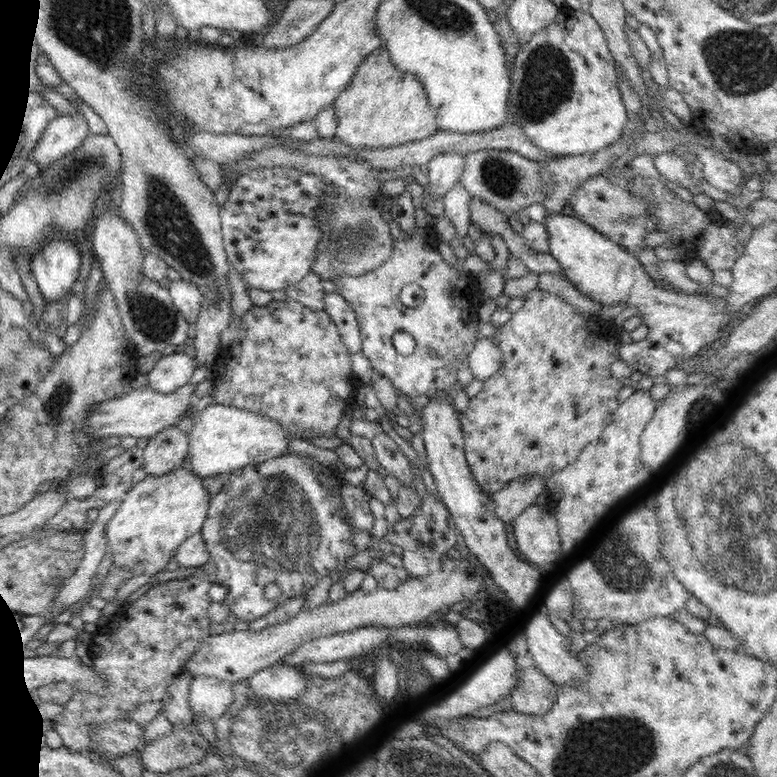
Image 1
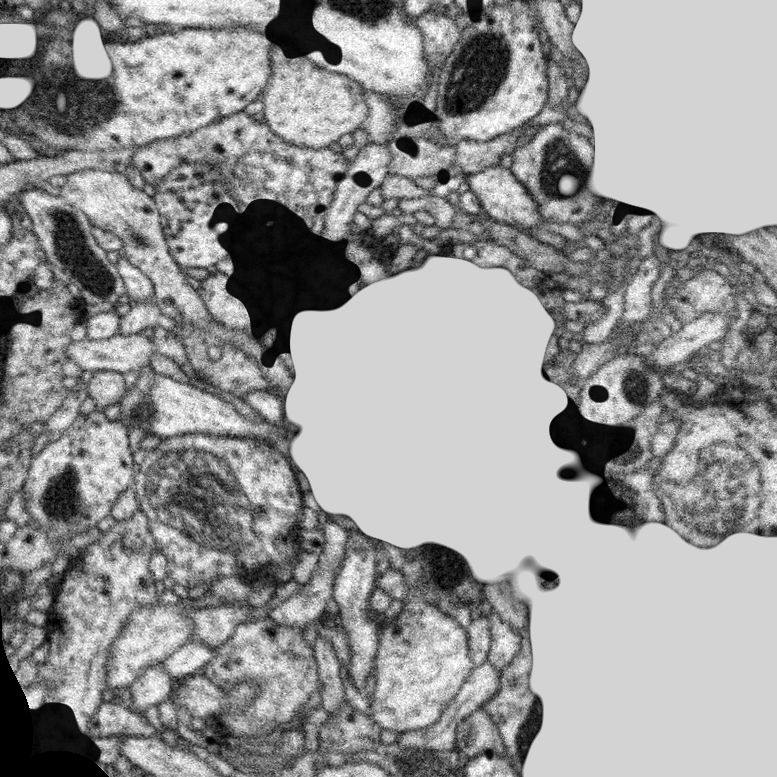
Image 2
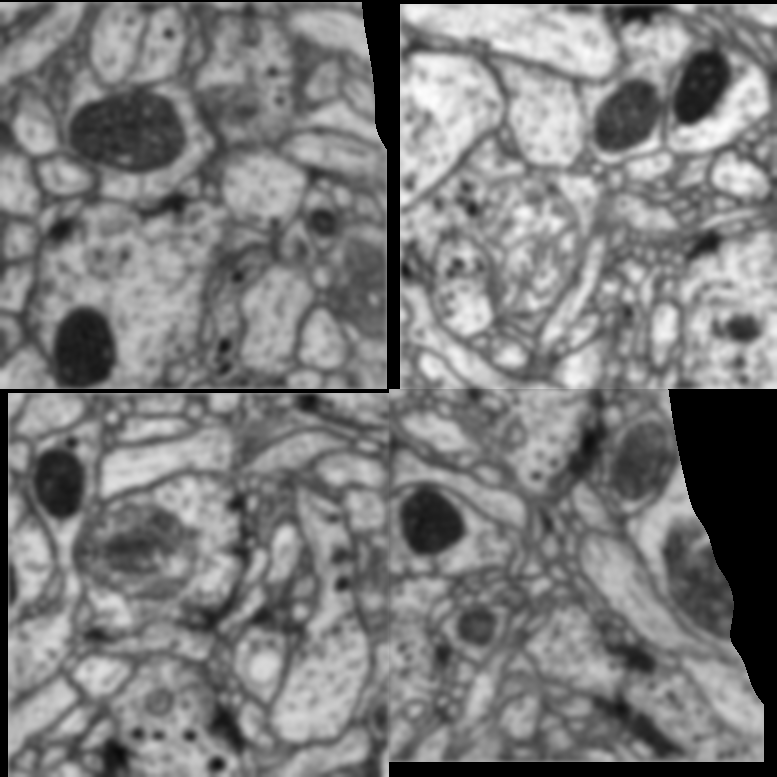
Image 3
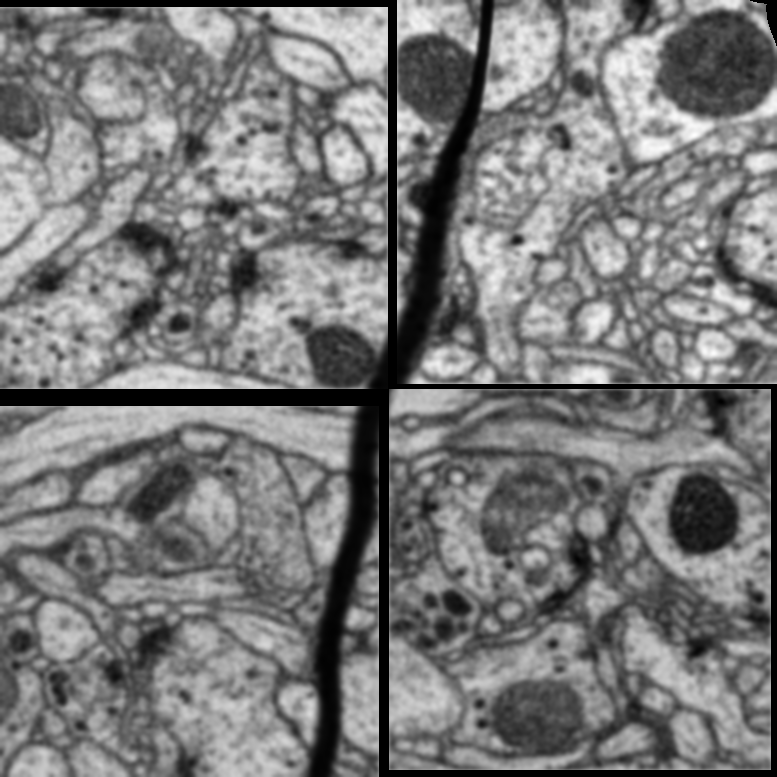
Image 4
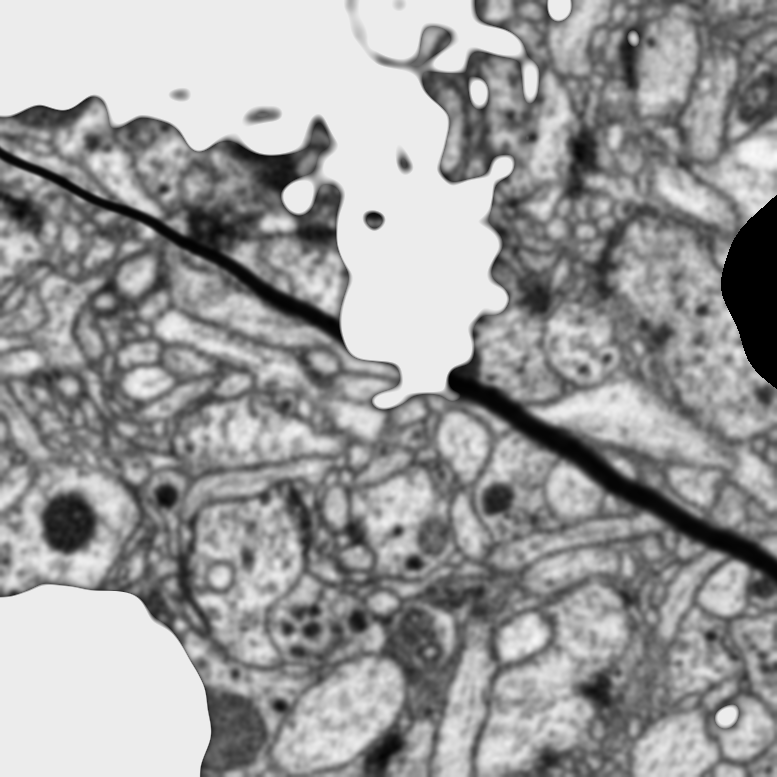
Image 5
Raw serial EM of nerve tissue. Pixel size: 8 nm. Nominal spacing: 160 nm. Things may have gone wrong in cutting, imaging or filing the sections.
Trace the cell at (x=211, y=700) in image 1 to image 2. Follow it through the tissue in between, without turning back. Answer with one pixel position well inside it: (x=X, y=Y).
(x=154, y=685)

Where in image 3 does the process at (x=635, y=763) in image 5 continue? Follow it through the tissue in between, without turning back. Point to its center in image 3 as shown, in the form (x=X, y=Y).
(x=271, y=309)

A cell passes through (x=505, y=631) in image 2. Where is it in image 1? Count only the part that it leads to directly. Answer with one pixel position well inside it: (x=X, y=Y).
(x=535, y=694)

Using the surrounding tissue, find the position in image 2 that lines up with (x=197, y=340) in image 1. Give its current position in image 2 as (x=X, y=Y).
(x=137, y=304)

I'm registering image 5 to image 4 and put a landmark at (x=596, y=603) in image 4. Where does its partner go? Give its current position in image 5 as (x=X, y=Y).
(x=162, y=611)

